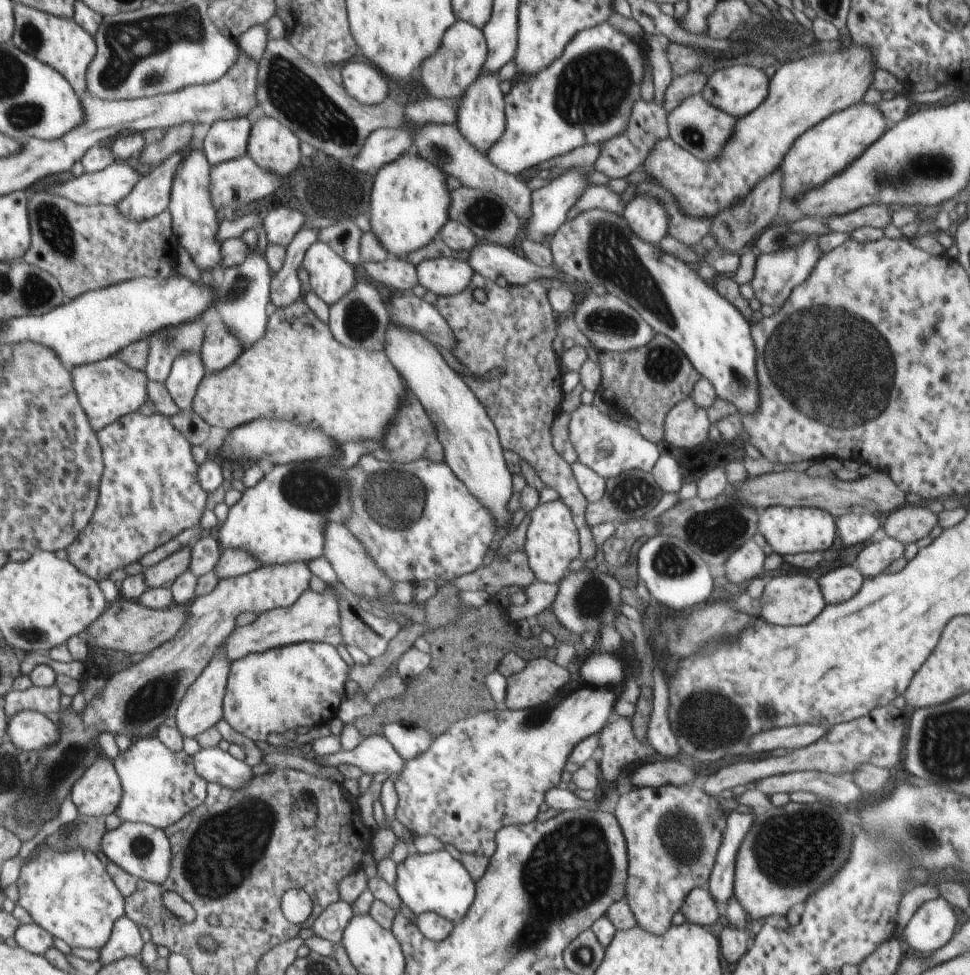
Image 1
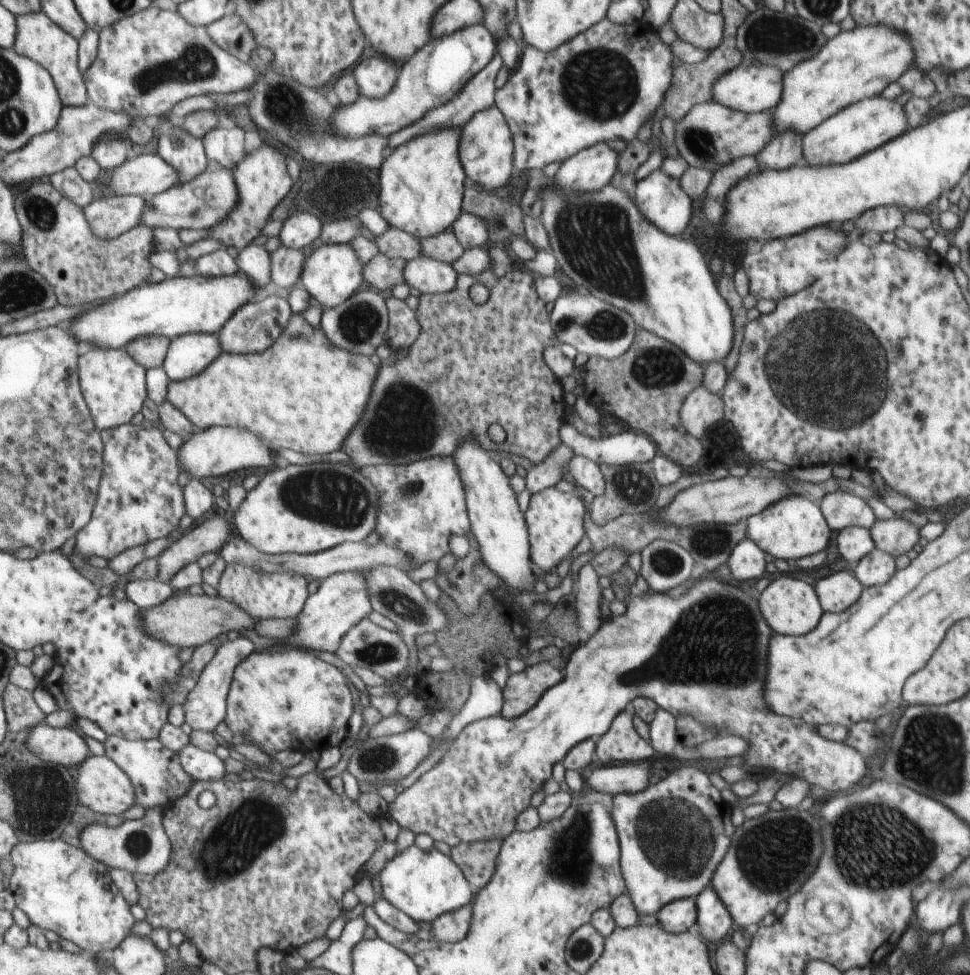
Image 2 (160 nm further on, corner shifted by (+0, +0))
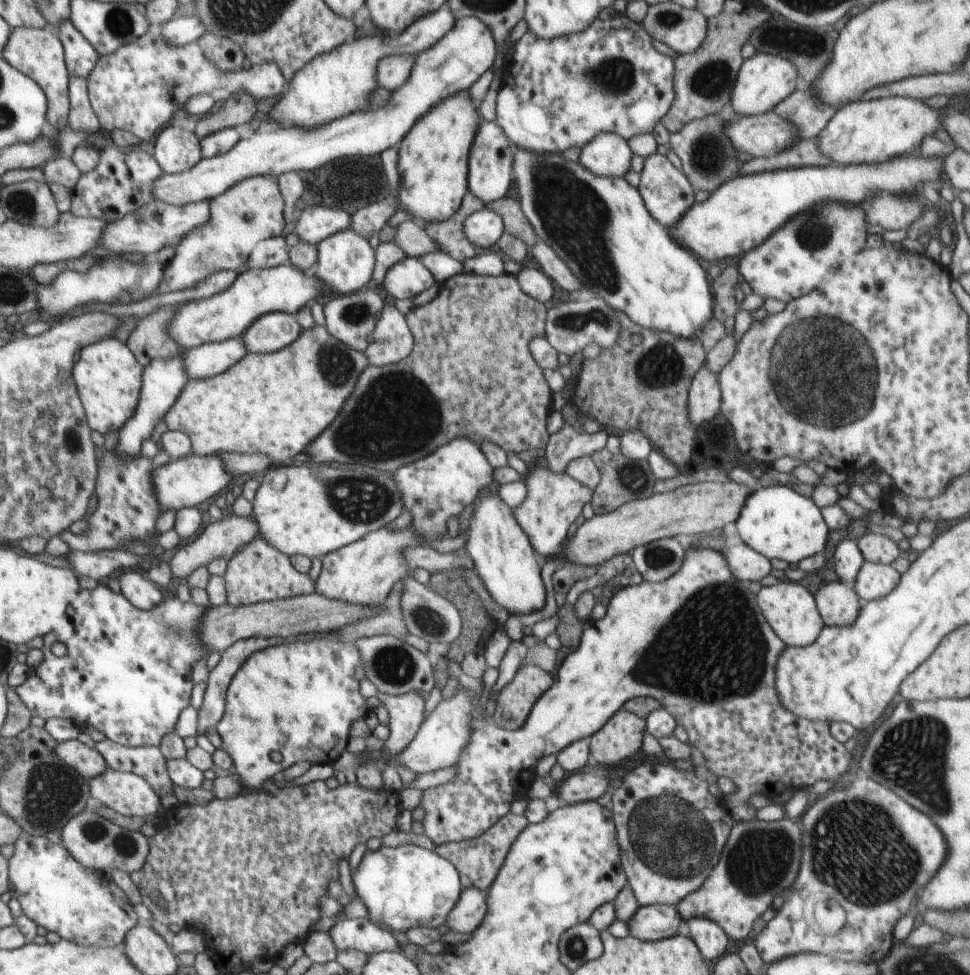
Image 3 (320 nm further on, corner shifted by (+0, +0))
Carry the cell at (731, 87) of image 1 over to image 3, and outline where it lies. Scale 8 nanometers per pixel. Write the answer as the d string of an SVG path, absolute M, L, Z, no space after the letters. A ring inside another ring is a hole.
M756 53L749 59L743 59L736 82L734 83L731 96L731 105L736 114L742 115L763 115L769 111L776 110L778 103L781 103L787 96L790 96L796 88L796 78L799 72L797 66L790 60L786 60L778 55L766 53Z

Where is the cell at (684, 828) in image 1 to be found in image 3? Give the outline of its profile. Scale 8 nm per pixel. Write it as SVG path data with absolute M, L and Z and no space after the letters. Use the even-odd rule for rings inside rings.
M642 764L627 772L620 786L611 796L613 821L617 830L621 863L627 883L633 890L639 906L677 905L684 897L701 888L712 867L718 862L735 820L724 810L718 798L710 793L709 784L696 776L695 771L684 772L664 764Z

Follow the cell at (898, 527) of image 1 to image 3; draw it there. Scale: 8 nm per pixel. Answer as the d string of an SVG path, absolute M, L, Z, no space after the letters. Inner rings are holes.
M866 533L857 539L857 545L865 558L865 562L890 565L898 556L900 549L897 543L881 534Z

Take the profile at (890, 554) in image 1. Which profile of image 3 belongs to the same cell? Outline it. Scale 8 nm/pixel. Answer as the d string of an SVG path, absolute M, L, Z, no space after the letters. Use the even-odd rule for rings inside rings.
M864 562L853 583L862 603L888 596L900 582L898 570L891 565Z

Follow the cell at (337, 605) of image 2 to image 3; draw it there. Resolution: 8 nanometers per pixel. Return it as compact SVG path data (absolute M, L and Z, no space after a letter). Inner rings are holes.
M382 527L372 531L364 538L321 557L322 568L315 584L315 592L331 599L340 599L367 607L382 605L390 594L392 586L409 574L405 549L422 545L430 546L429 543L424 542L417 535L414 527L401 530Z

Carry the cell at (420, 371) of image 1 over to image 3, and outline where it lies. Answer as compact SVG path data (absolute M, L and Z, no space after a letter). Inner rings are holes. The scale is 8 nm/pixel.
M483 489L475 499L476 508L472 515L470 536L465 546L467 553L471 556L471 567L476 567L476 572L482 579L492 600L496 604L500 604L510 615L540 612L546 606L546 589L540 573L541 558L536 554L522 527L516 522L513 510L499 497L499 493L496 496L492 496L490 493L480 496L483 491L485 490Z

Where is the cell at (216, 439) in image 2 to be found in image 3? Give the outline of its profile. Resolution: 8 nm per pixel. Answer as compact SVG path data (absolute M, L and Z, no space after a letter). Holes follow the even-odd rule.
M190 454L186 458L170 460L168 464L154 469L151 477L153 492L161 512L166 510L178 512L183 508L196 507L200 502L220 492L232 479L223 469L217 454L207 457Z

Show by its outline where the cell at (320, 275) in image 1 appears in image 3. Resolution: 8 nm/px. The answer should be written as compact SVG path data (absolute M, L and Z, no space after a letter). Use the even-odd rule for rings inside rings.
M354 229L338 231L317 244L318 258L314 266L313 274L324 284L327 292L330 289L334 294L349 295L360 290L369 288L373 282L373 270L375 267L375 249L370 244L370 240L357 233Z

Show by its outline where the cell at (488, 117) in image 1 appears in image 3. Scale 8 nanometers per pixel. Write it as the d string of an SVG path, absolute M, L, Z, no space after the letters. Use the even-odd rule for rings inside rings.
M482 119L478 127L473 145L469 152L467 164L467 185L470 193L483 202L484 206L489 202L506 197L513 180L513 154L512 143L504 136L500 126Z

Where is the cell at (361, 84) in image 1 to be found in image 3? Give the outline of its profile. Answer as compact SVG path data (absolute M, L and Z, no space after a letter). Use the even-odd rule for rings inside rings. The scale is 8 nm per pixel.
M418 53L392 55L379 60L377 66L379 86L393 92L403 85L412 72L417 56Z

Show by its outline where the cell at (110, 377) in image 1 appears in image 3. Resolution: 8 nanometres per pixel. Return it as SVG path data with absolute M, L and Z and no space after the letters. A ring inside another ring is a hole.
M104 339L84 347L78 352L72 376L91 430L102 435L116 432L133 417L143 383L143 366L118 339Z

